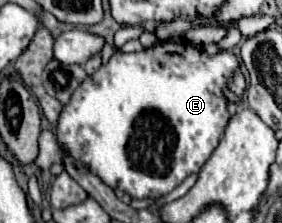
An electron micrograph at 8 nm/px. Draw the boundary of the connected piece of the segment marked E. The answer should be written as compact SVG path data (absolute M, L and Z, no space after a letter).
M158 42L154 48L146 48L146 50L134 52L134 54L116 52L106 66L100 66L100 70L96 70L92 76L88 76L78 86L78 90L72 94L72 100L62 108L62 114L60 114L60 120L58 120L58 126L56 126L56 138L70 152L72 158L76 158L84 166L88 166L110 188L120 188L126 194L130 194L132 198L160 198L160 196L166 196L178 184L182 184L182 180L186 176L198 172L204 166L204 162L210 158L210 154L216 150L216 146L218 146L218 142L224 134L224 128L230 120L230 114L228 114L228 108L226 108L226 96L224 96L226 80L234 74L236 68L238 68L238 60L228 50L220 50L216 56L208 56L202 48L190 46L186 42Z

